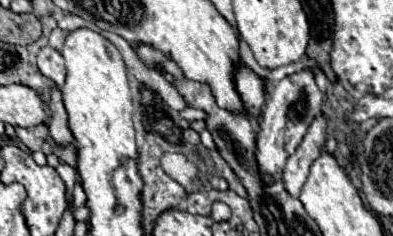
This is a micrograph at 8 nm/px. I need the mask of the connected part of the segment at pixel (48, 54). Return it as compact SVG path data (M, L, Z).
M43 47L41 51L39 51L39 55L37 55L37 67L39 67L39 71L47 77L47 79L51 79L59 89L63 87L63 83L65 83L65 63L63 63L63 55L57 51L57 49L53 49L53 47Z

